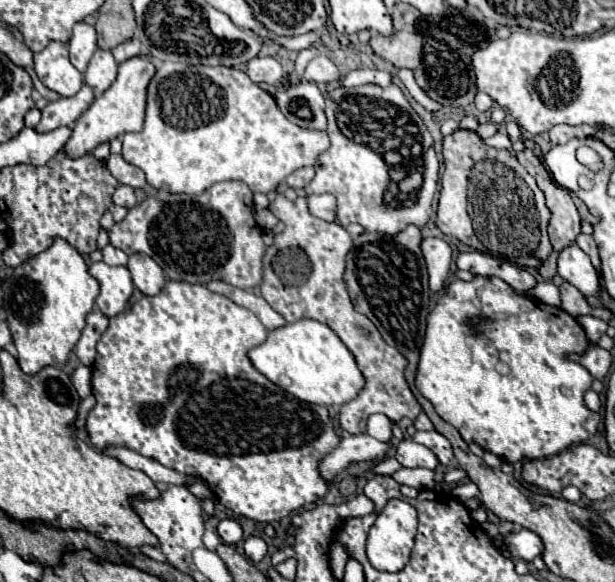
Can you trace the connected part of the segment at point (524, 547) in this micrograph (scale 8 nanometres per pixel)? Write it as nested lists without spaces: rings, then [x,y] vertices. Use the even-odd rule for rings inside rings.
[[[517,528],[509,534],[505,534],[503,542],[513,558],[521,558],[525,562],[531,562],[535,556],[541,556],[541,552],[543,552],[541,538],[527,528]]]

